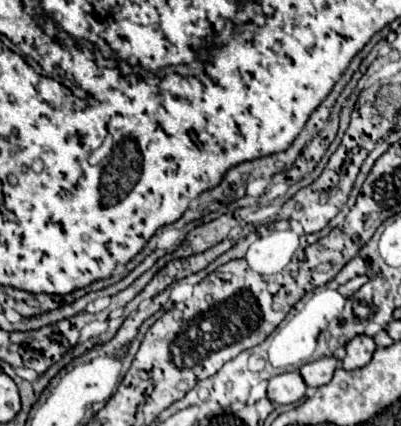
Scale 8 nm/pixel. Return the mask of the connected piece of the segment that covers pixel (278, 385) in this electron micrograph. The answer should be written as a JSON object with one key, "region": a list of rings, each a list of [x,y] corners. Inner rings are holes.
{"region":[[[286,372],[280,376],[270,378],[268,382],[268,398],[274,404],[294,404],[306,396],[306,382],[302,380],[300,372]]]}

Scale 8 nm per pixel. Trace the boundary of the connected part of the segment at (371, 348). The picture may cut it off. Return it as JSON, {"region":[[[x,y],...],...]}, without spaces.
{"region":[[[356,336],[346,346],[346,358],[342,360],[344,370],[358,370],[366,366],[376,352],[376,344],[370,336]]]}

